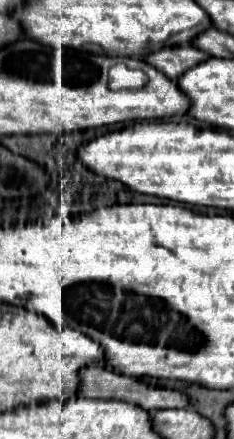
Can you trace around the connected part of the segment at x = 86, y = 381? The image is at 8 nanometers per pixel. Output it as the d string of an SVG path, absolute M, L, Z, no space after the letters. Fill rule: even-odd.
M93 366L93 368L83 368L81 372L81 392L79 396L83 398L107 398L107 400L123 400L123 402L131 402L137 404L145 410L167 410L167 408L187 408L189 406L189 396L185 392L179 392L175 388L167 388L167 386L155 386L131 376L123 376L123 374L115 374L111 370L107 370L105 366Z

